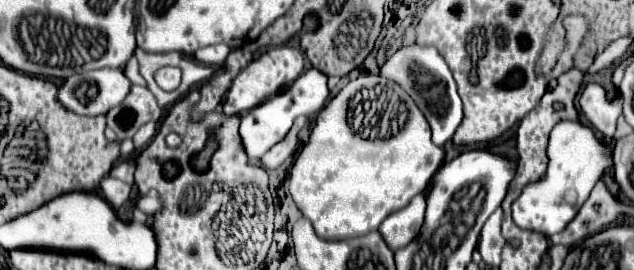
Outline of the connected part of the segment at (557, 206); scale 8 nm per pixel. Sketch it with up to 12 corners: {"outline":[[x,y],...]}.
{"outline":[[580,121],[554,125],[548,171],[512,206],[518,227],[562,231],[610,169]]}

